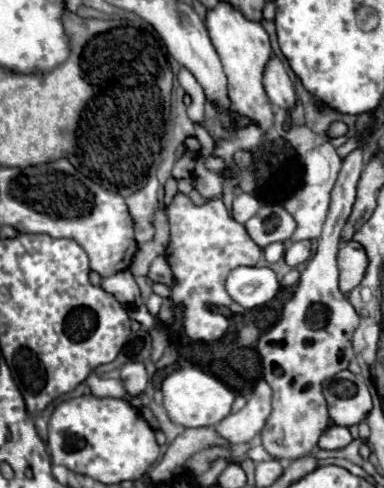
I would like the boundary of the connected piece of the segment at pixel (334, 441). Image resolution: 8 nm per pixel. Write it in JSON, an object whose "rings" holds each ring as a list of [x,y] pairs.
{"rings":[[[330,425],[328,431],[324,431],[320,435],[318,447],[320,449],[342,449],[352,441],[352,435],[348,431],[348,427],[340,427],[340,425]]]}

